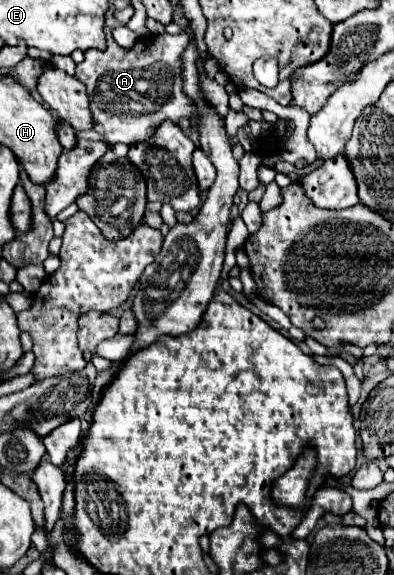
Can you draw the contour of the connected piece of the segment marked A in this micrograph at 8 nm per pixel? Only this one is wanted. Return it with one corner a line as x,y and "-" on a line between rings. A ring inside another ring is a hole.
106,28
106,38
108,48
104,52
88,50
74,74
86,84
96,132
104,134
112,144
138,144
148,142
156,128
166,120
178,124
182,118
198,118
192,98
182,88
182,54
188,46
188,34
148,34
148,38
140,38
132,50
120,48
112,40
110,28

